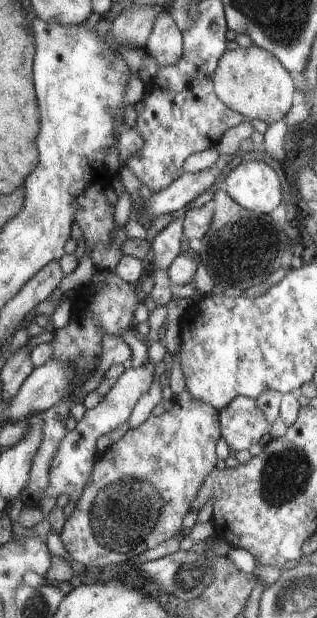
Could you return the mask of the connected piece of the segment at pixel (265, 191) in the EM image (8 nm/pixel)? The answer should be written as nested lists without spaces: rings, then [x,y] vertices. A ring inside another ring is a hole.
[[[243,161],[233,168],[222,185],[237,204],[253,212],[269,214],[283,200],[283,190],[277,174],[267,163]]]

